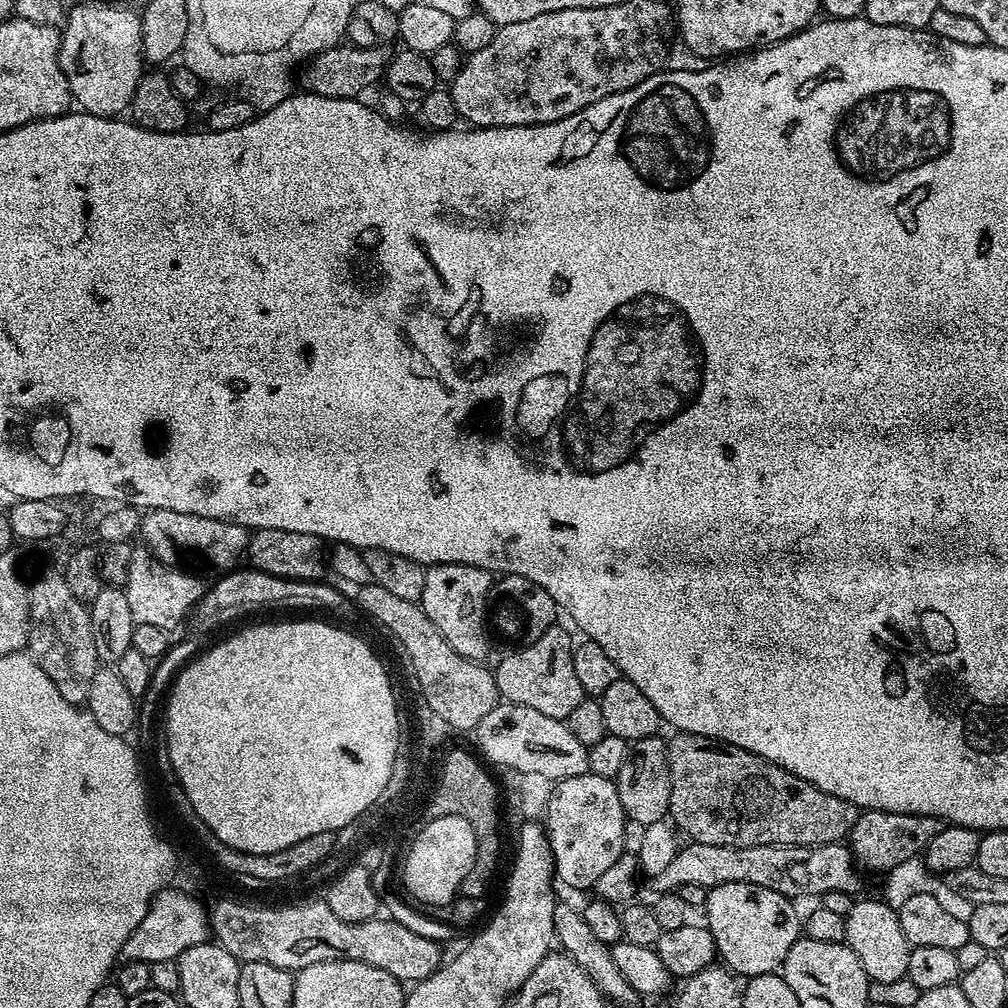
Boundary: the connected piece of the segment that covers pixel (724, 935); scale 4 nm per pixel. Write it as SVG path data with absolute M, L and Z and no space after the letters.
M726 882L707 889L706 927L716 943L719 959L740 978L776 972L790 954L790 946L802 936L802 916L792 904L789 897L750 882Z

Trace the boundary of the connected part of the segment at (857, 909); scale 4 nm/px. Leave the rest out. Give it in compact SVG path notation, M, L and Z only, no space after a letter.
M883 899L860 900L853 903L844 917L846 934L844 939L848 949L862 962L871 982L898 982L898 978L908 975L908 953L910 945L906 934L902 934L899 911L891 908Z

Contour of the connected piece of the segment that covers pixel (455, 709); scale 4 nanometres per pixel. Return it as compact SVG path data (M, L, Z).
M373 583L361 587L357 592L360 592L356 600L360 603L361 610L377 616L404 643L404 648L412 659L412 668L416 671L416 680L420 683L420 692L424 695L423 703L435 715L444 718L456 732L468 732L491 717L501 699L491 667L484 668L488 666L481 661L458 654L454 646L442 638L438 626L426 618L417 601L397 598L395 594L390 594L390 590L382 590L382 586Z

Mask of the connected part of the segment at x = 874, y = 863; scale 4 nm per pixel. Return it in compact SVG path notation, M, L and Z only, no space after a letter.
M864 810L852 827L850 847L861 869L869 868L872 872L887 874L894 866L906 862L906 858L920 856L928 847L930 838L934 838L934 834L938 834L945 826L945 821L939 820L936 816L911 816Z

